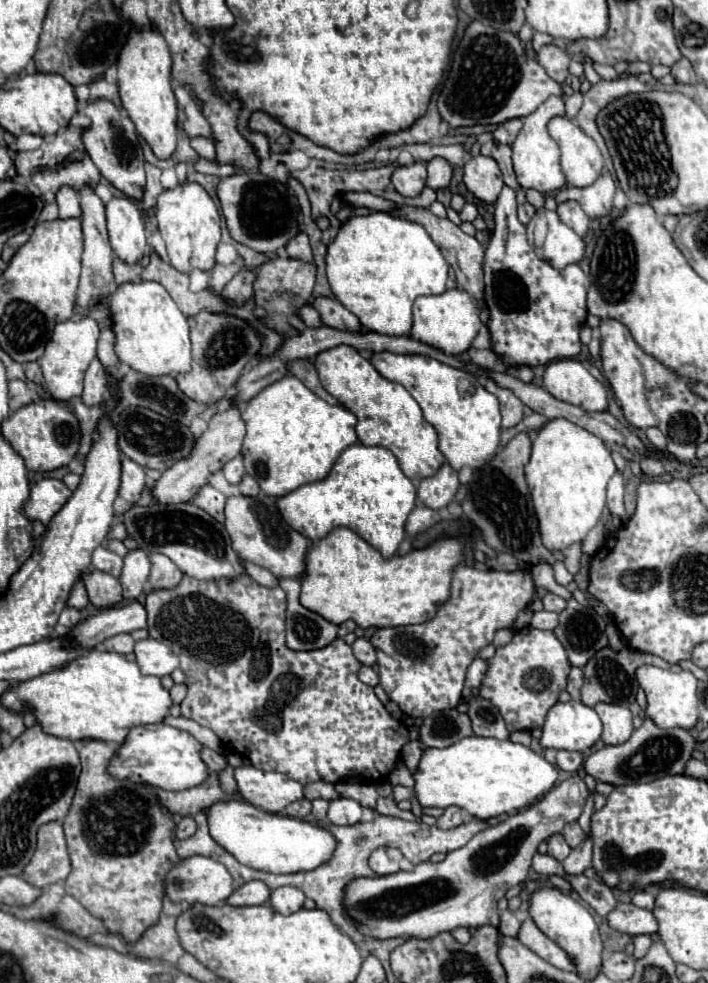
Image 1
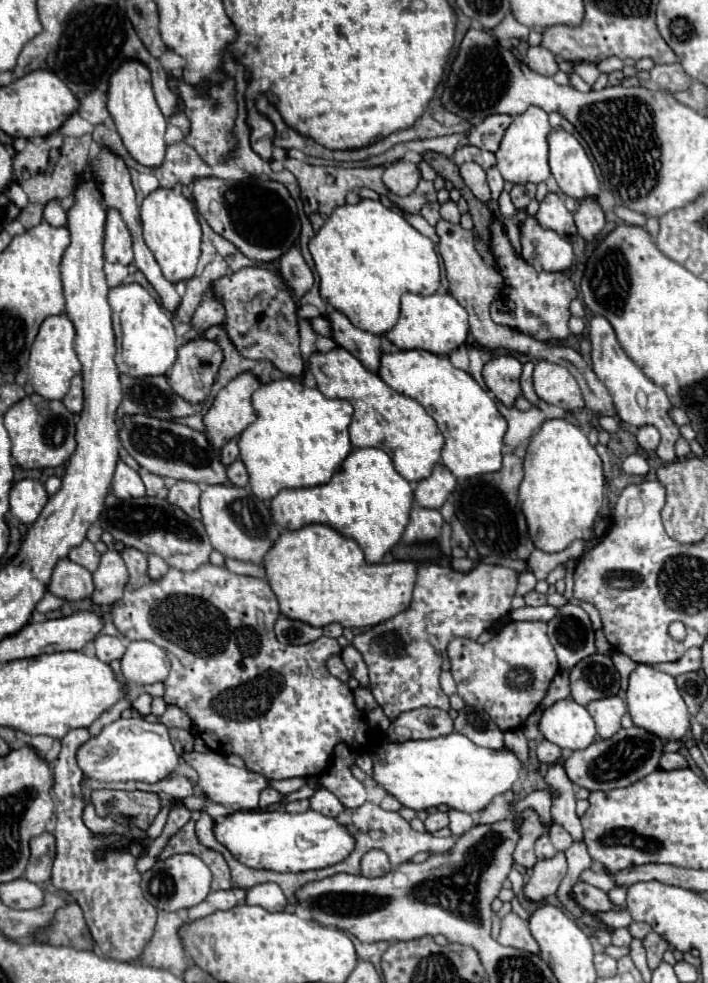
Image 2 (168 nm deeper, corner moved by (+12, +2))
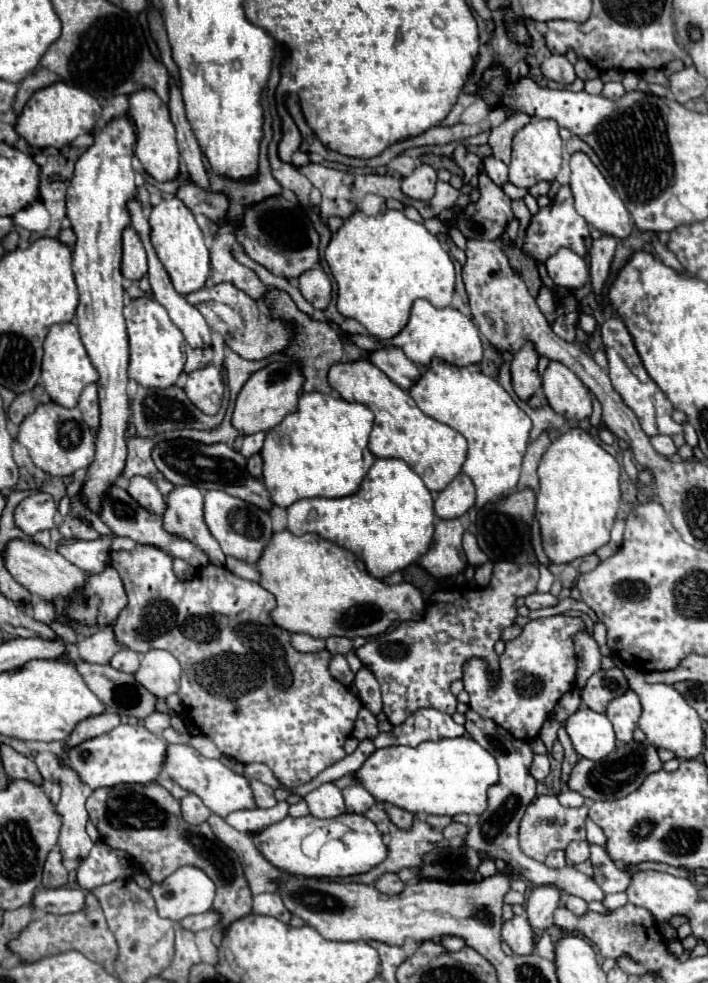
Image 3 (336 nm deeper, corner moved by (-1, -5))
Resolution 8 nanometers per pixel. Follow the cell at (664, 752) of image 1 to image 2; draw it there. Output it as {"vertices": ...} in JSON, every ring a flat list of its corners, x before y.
{"vertices":[[633,725,629,729,617,731,617,735,613,735,611,739,605,741,601,739,591,743,587,749,573,751,573,755,565,761,565,771,575,785,585,787,589,791,597,791,597,789,609,791,617,787,629,787,635,781,641,781,643,777,659,769,663,745,665,745,663,739,659,739,653,733,647,733,647,729,643,727]]}

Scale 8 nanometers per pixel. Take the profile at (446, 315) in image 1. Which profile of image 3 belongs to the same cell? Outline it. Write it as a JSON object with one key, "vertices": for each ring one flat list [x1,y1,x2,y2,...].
{"vertices":[[426,300,414,302,408,324,404,326,404,330,398,336,390,338,388,342,372,338,372,336,360,336,360,334,350,336,348,342,356,344,358,348,362,348,366,352,374,352,384,346,396,346,418,366,428,366,434,358,440,358,454,366,470,366,470,364,478,364,482,360,482,342,480,342,480,332,478,332,478,326,474,324,474,320,452,308,434,308]]}

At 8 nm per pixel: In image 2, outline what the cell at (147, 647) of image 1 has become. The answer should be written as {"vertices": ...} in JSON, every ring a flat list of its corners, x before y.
{"vertices":[[131,641,121,659,121,673,129,683,137,683,137,685,157,683,157,681,165,681,169,677,169,673,175,667,173,661,177,661,177,659,173,659,171,654,166,654,161,647,157,647,151,641]]}

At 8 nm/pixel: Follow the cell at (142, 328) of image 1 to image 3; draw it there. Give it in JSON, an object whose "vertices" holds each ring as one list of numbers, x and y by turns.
{"vertices":[[152,298,132,300,124,308,128,340,130,340,130,366,128,376,146,388,168,388,182,374,186,354,184,354,184,336,168,318,168,312,162,304]]}

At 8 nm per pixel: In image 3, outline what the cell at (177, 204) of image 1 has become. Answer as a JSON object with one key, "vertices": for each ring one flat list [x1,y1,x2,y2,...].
{"vertices":[[166,196,158,206,152,208,148,222,150,222,152,246,156,250,156,256,164,264,176,292,186,296,190,292,200,290,210,272,210,256,208,256,208,248,204,244,204,236,196,224,192,212,176,196]]}

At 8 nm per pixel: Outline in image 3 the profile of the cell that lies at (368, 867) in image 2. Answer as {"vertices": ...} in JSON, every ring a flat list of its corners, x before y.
{"vertices":[[384,874,378,882,376,882,376,888,384,894,400,894,402,888,404,888,404,882,396,876,396,874]]}

